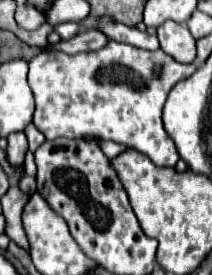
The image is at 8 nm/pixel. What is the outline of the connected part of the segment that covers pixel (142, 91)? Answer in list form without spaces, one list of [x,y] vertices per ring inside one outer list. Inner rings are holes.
[[[110,41],[100,51],[76,55],[68,55],[62,51],[42,51],[29,62],[28,83],[35,100],[33,123],[48,141],[58,137],[78,139],[84,135],[94,135],[100,139],[128,145],[144,153],[158,167],[174,167],[180,155],[174,147],[174,141],[166,135],[166,129],[162,125],[162,107],[166,103],[170,89],[180,79],[190,77],[194,71],[196,71],[194,63],[192,65],[178,63],[170,59],[170,55],[166,55],[162,49],[142,51],[132,45],[116,41]]]

